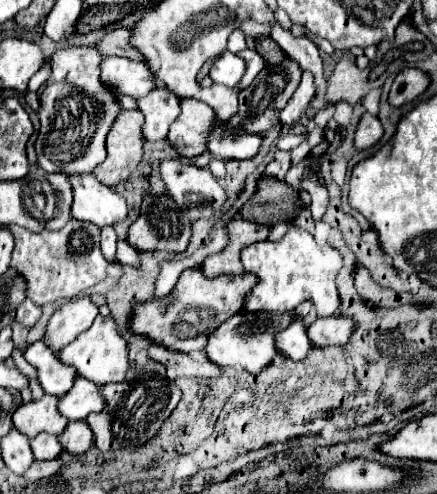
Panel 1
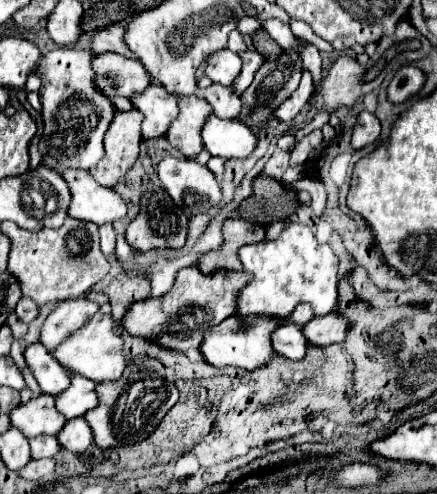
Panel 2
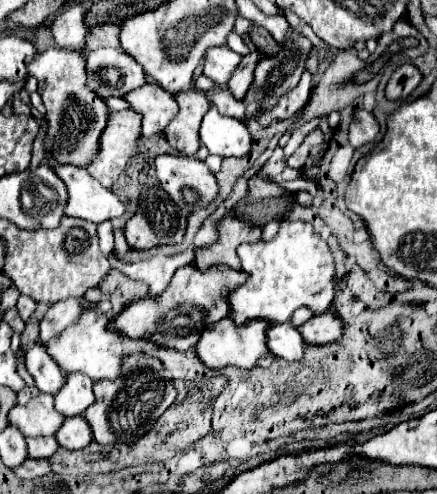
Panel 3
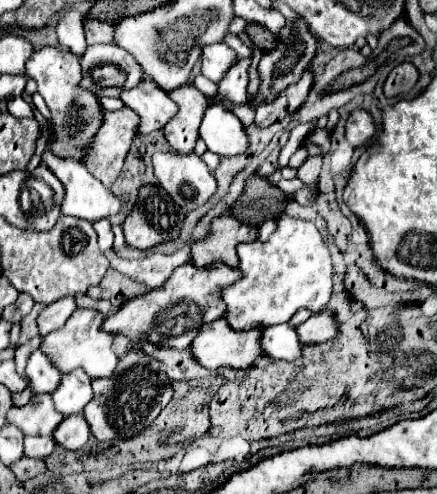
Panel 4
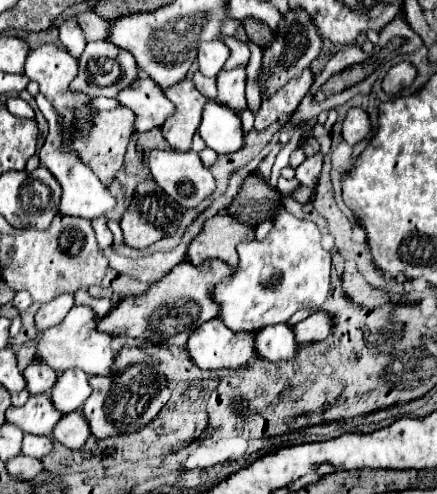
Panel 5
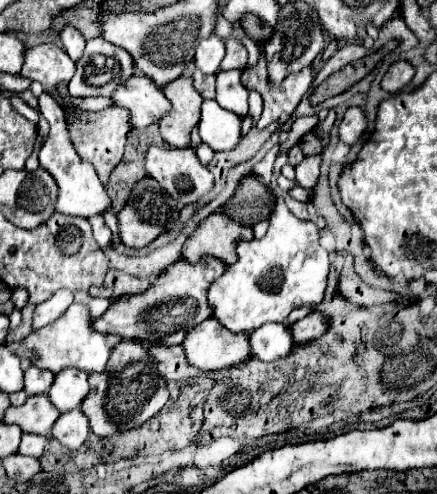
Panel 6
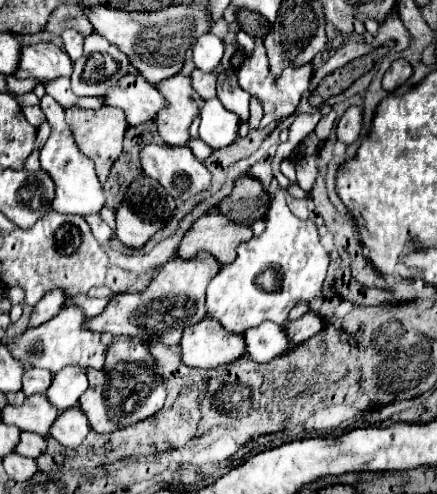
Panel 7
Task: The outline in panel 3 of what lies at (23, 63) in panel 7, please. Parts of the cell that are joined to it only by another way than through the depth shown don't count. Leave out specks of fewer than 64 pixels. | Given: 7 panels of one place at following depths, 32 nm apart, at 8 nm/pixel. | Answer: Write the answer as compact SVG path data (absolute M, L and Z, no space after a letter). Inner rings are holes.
M48 48L38 52L34 60L28 64L30 76L38 80L38 92L46 106L46 120L48 132L44 138L46 154L52 152L56 160L64 160L70 164L88 166L96 158L98 138L104 130L108 108L92 90L86 88L86 66L84 66L84 52L74 52L68 48Z

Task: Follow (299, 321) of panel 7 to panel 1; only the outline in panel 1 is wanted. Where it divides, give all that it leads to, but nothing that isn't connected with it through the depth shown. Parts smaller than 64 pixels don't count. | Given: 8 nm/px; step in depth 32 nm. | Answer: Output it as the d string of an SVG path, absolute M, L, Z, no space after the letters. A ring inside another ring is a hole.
M334 314L328 318L316 318L308 328L306 334L314 346L342 346L350 340L350 334L354 330L352 318Z

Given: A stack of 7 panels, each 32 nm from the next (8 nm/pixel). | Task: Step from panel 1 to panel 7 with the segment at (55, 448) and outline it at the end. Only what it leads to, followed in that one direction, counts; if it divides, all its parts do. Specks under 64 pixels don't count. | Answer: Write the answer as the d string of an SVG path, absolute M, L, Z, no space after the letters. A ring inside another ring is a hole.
M22 432L18 446L16 446L16 454L20 456L28 456L28 458L38 458L42 452L46 450L46 438L40 434L32 434L32 432Z

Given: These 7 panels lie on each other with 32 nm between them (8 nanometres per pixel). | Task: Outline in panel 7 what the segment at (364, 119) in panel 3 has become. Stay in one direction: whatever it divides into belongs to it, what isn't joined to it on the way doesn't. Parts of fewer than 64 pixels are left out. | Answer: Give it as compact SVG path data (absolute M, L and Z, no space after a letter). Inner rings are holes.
M350 106L336 126L336 136L340 142L352 144L360 136L360 128L362 128L362 110L358 106Z

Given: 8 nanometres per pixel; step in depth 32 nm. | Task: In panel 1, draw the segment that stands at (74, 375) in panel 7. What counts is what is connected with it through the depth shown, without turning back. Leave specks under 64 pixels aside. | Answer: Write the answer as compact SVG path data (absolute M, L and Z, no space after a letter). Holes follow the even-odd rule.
M76 376L72 388L58 398L58 410L68 420L84 420L88 412L96 412L100 408L104 408L100 388L82 376Z

